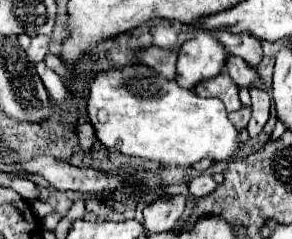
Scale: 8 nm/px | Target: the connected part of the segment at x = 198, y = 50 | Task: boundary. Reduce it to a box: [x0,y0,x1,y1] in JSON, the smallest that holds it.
[176,31,228,89]

